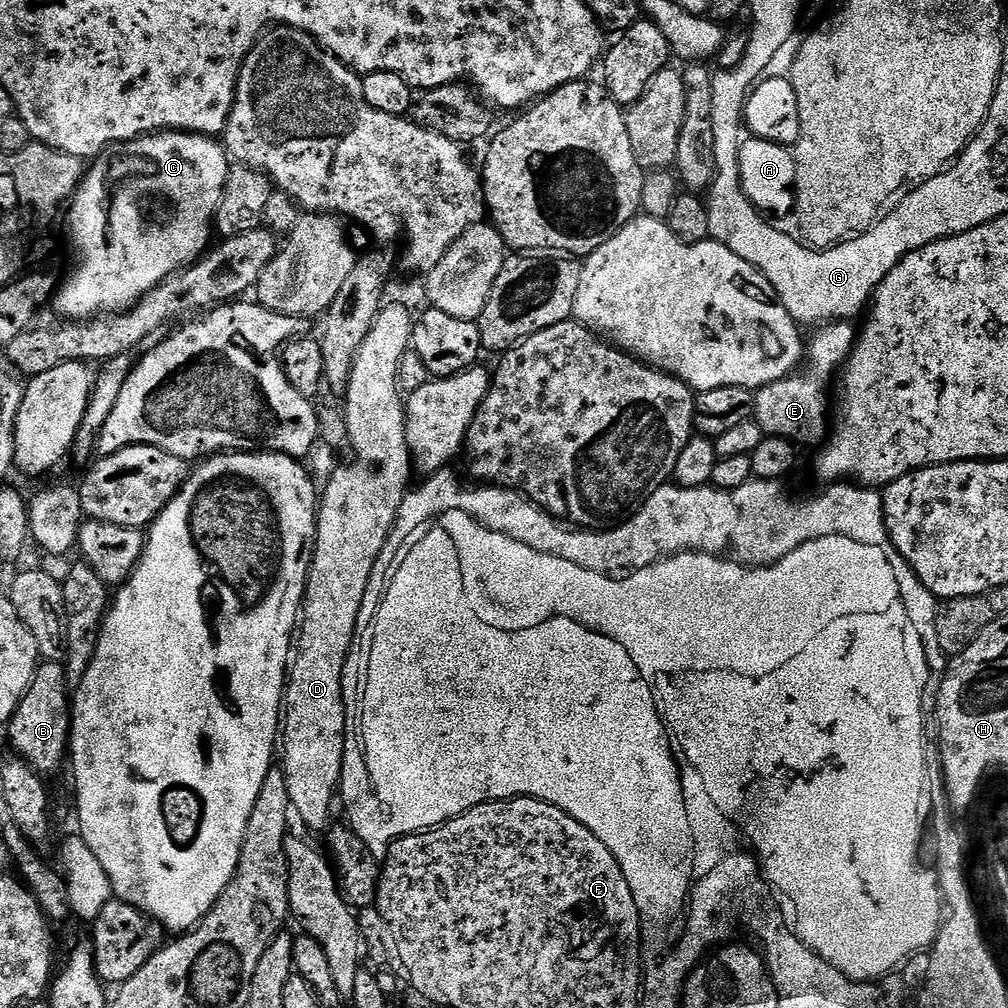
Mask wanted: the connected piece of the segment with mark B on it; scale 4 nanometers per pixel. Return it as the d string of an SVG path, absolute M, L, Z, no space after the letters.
M44 662L37 668L30 690L22 698L18 710L6 728L13 746L20 751L17 753L44 774L56 772L66 764L72 726L68 673L63 663L52 663L56 662Z

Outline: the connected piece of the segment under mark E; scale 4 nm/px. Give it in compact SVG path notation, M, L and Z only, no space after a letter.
M828 322L823 326L817 327L815 329L816 337L813 338L812 344L807 345L806 348L806 359L803 361L802 367L793 372L790 376L783 376L780 380L775 380L773 384L765 384L763 388L759 389L755 393L756 397L756 411L754 413L754 418L759 421L760 425L764 427L765 433L770 436L787 436L789 438L795 438L797 441L803 442L803 440L820 440L823 441L825 437L829 435L830 424L828 428L828 391L832 388L832 375L839 373L843 369L844 365L848 362L848 355L852 353L853 348L856 346L856 341L858 339L858 328L857 325L852 325L852 322Z

